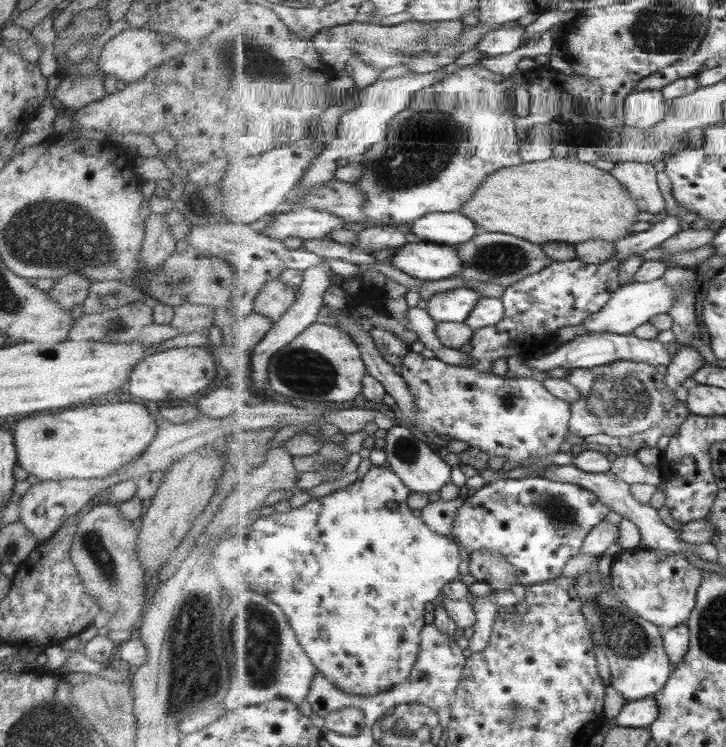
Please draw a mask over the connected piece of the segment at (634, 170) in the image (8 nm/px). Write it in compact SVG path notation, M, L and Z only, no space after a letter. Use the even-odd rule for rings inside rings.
M621 162L610 173L628 190L639 210L651 214L665 210L665 198L659 190L653 163Z

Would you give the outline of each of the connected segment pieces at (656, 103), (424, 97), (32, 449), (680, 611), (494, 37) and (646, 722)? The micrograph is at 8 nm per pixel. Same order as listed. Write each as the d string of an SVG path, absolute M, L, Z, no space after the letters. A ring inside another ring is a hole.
M661 91L631 93L626 99L626 124L648 129L664 117L665 98Z
M475 63L463 66L447 79L415 93L410 106L389 121L386 140L374 144L361 156L365 172L354 185L366 196L363 207L366 220L395 226L411 223L426 214L461 210L487 176L503 168L524 164L513 122L517 71L503 75Z
M117 402L89 408L67 408L57 414L29 416L10 430L16 464L39 480L105 478L139 456L155 436L157 425L150 406Z
M642 548L617 549L612 553L612 590L639 616L655 623L661 629L688 624L698 605L698 590L703 583L703 570L693 566L683 554L661 558L657 551Z
M517 26L516 28L503 28L487 33L475 49L487 57L499 56L515 52L517 48L522 47L523 34L525 28Z
M654 696L628 701L623 712L616 716L617 725L633 728L649 728L660 715L660 708Z

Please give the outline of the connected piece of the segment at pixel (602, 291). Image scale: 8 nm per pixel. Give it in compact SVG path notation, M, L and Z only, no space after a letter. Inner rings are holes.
M673 215L654 224L642 233L629 234L617 240L616 255L603 264L591 264L582 260L554 261L545 270L532 274L513 286L503 290L504 317L493 326L486 326L475 331L472 338L472 355L469 368L479 372L490 372L499 358L508 358L515 354L526 355L531 351L531 344L545 342L554 336L557 330L565 326L579 326L609 305L614 292L622 287L620 278L620 264L631 255L643 254L651 248L657 248L669 237L679 231L679 220Z

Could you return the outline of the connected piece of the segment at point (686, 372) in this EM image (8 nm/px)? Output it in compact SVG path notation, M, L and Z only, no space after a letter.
M681 346L677 354L674 355L673 362L667 368L666 381L672 390L672 395L684 397L681 382L695 374L707 360L703 358L703 353L695 347Z

